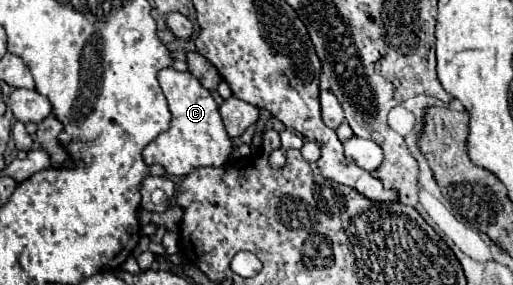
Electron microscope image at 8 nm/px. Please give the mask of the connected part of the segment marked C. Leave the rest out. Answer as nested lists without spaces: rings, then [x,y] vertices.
[[[172,67],[162,69],[158,73],[160,87],[168,99],[172,111],[170,129],[160,133],[142,153],[148,165],[158,163],[166,169],[168,175],[188,175],[198,167],[220,167],[224,165],[231,152],[231,140],[226,133],[218,105],[208,89],[200,85],[200,81],[192,73],[180,73]]]

